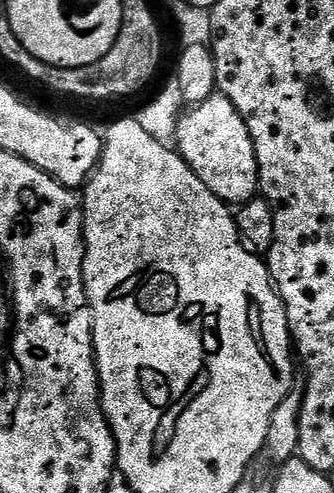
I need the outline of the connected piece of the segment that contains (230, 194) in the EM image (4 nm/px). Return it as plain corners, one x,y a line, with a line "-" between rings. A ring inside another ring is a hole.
216,95
205,99
199,105
190,106
179,118
174,144
179,156
185,159
185,163
197,175
197,179
201,179
201,183
205,183
205,187
209,187
209,191
213,191
213,195
227,202
228,206
244,205
260,192
259,164
253,139
249,135
249,127
245,127
245,119
237,115
237,107
233,107
233,103
229,103
227,97

